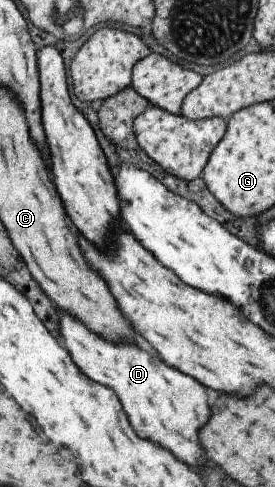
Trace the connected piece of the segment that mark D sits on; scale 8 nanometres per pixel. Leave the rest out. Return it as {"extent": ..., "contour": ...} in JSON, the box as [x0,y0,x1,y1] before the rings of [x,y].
{"extent":[58,310,209,467],"contour":[[[60,310],[58,335],[61,345],[65,345],[69,357],[85,377],[111,387],[117,393],[127,421],[137,437],[153,441],[155,445],[167,449],[173,457],[177,457],[177,461],[189,467],[207,465],[207,461],[201,459],[203,449],[199,445],[197,433],[201,425],[209,421],[209,407],[205,403],[205,389],[197,381],[167,367],[157,357],[137,349],[135,345],[103,341],[77,321],[77,318]]]}

